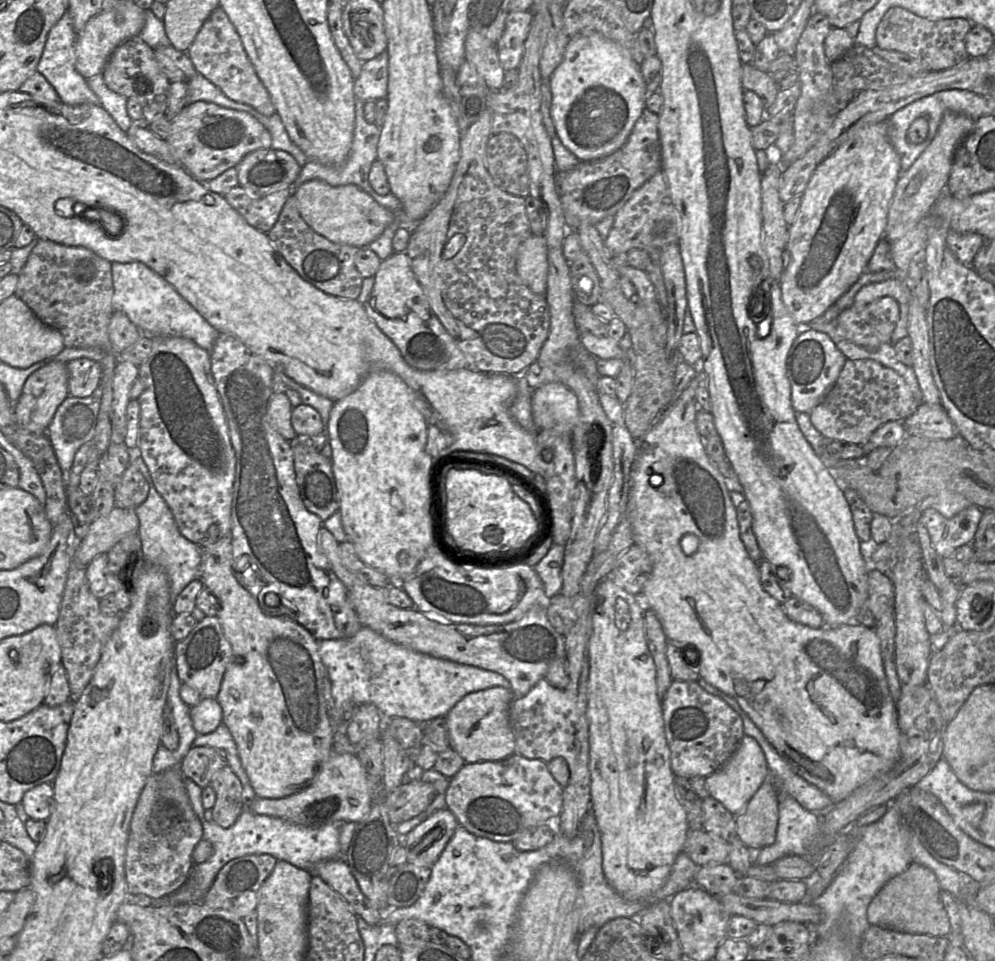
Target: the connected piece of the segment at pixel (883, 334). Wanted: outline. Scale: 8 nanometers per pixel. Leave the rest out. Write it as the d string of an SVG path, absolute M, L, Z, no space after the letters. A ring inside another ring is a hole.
M883 296L863 306L851 305L836 319L840 334L867 350L890 343L899 319L899 305L890 296Z

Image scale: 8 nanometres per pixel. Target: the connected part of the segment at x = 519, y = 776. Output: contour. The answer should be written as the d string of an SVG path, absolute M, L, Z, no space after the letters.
M515 753L500 761L465 763L451 778L445 791L446 807L454 814L459 825L470 833L497 842L513 842L523 831L544 823L554 822L561 814L564 788L549 771L548 764L541 759L529 759Z

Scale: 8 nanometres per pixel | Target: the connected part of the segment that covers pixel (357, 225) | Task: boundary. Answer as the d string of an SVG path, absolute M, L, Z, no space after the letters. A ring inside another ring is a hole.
M310 180L293 191L303 220L318 234L333 243L368 247L396 221L396 216L378 204L368 193L354 184L333 187L322 180Z

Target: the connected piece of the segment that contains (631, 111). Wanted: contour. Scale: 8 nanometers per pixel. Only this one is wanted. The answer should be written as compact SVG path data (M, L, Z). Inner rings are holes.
M599 32L569 38L564 58L550 77L550 86L557 135L582 162L604 158L620 149L646 108L641 65L620 44Z

